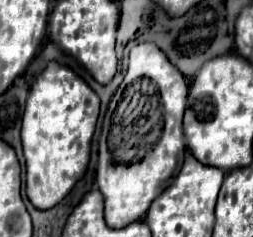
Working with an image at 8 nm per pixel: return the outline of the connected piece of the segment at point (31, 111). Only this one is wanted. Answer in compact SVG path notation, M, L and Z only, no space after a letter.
M49 61L29 89L21 129L27 167L27 197L37 209L51 209L57 205L83 177L89 163L97 115L97 93L79 75L75 75L71 67Z

